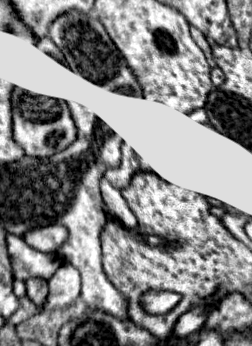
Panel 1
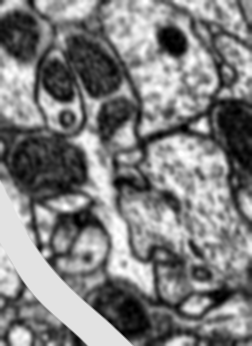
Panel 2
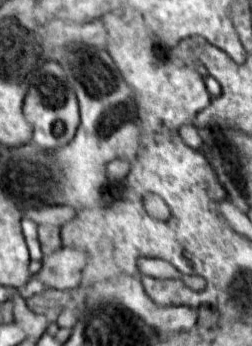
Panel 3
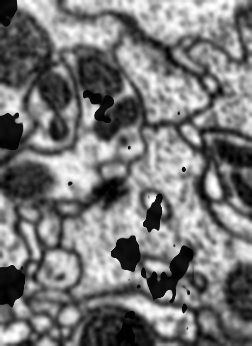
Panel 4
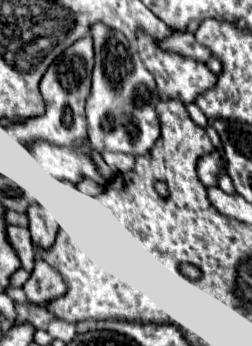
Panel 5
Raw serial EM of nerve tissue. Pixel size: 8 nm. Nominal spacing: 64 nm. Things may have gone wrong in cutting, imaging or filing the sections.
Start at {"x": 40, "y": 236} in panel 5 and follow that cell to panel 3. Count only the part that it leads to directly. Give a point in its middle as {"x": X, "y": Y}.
{"x": 50, "y": 240}

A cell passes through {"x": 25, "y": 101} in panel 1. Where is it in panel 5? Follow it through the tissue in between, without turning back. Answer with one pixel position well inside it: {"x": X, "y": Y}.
{"x": 65, "y": 85}

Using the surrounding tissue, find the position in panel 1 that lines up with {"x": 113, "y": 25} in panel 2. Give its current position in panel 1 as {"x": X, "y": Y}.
{"x": 113, "y": 18}

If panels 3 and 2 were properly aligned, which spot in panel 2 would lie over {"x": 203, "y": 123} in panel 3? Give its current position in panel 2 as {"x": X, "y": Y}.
{"x": 218, "y": 107}

